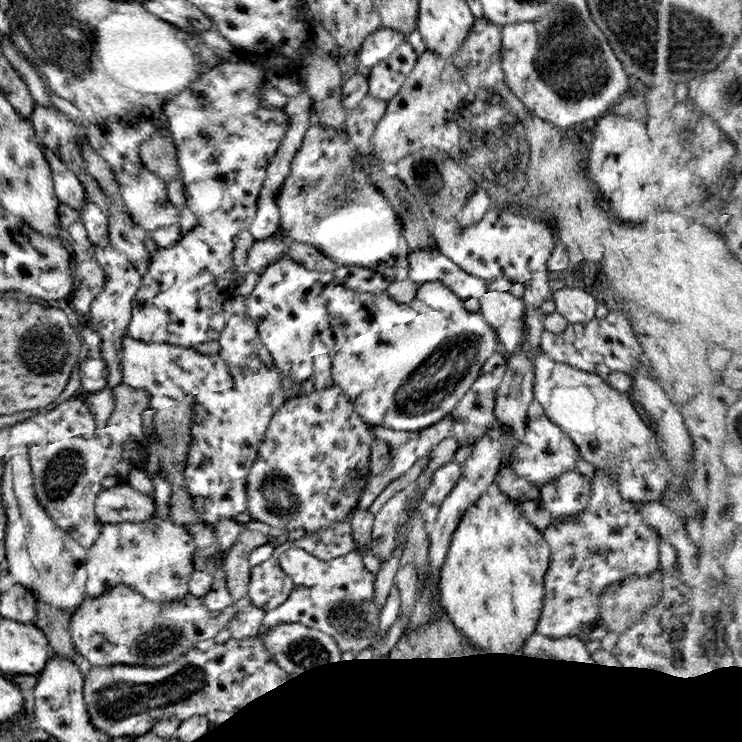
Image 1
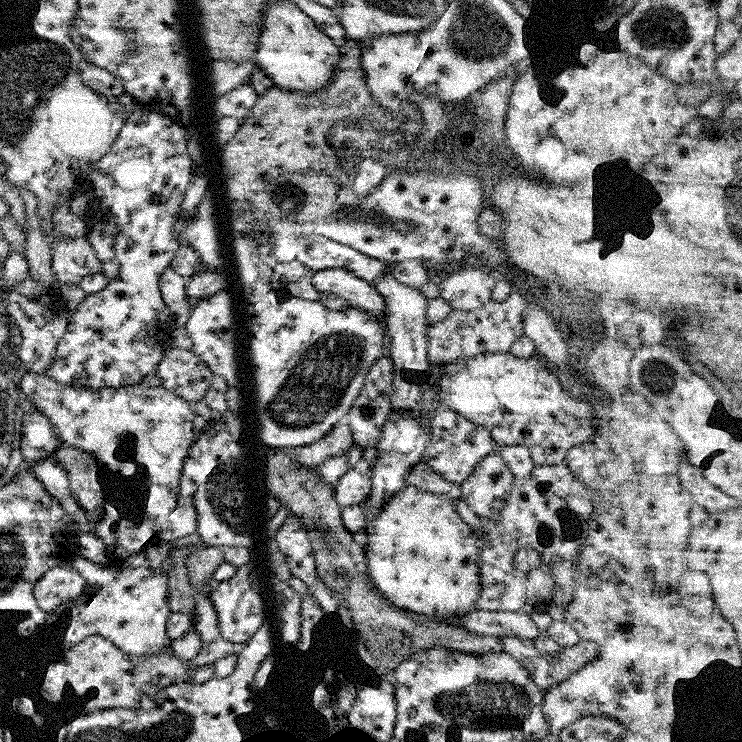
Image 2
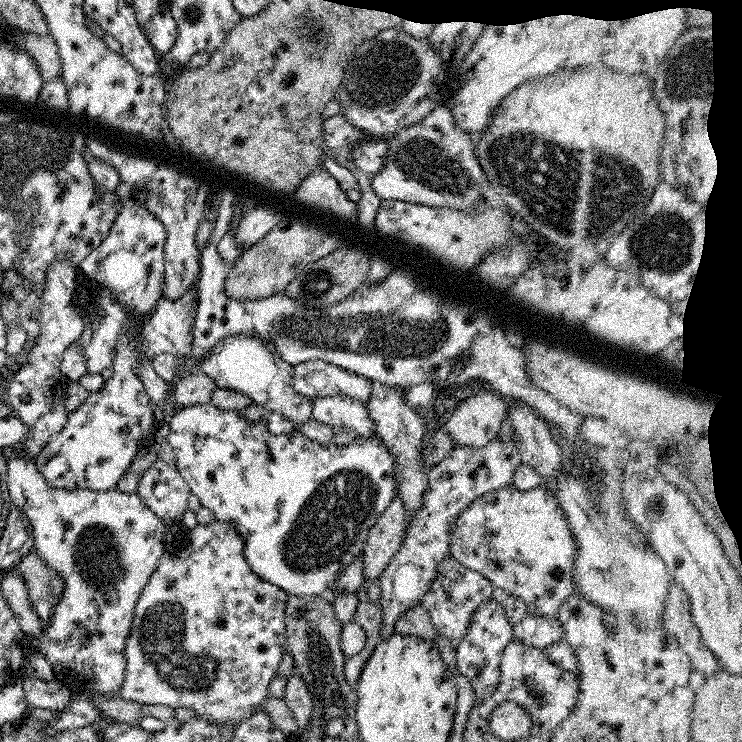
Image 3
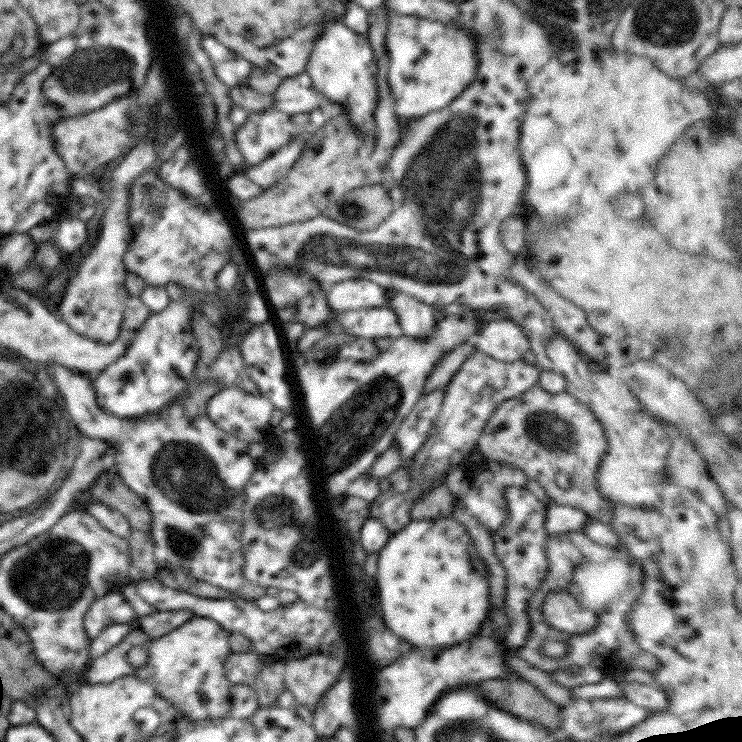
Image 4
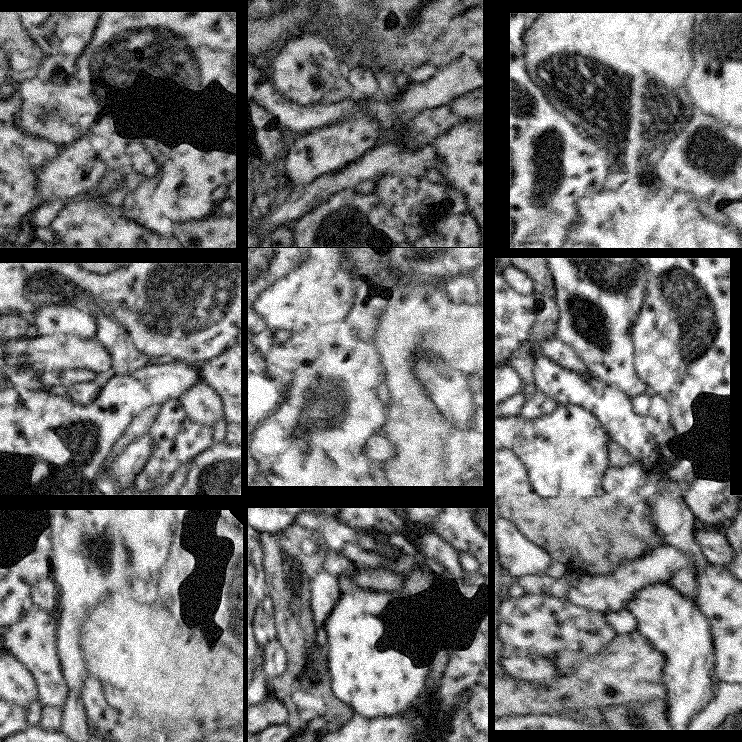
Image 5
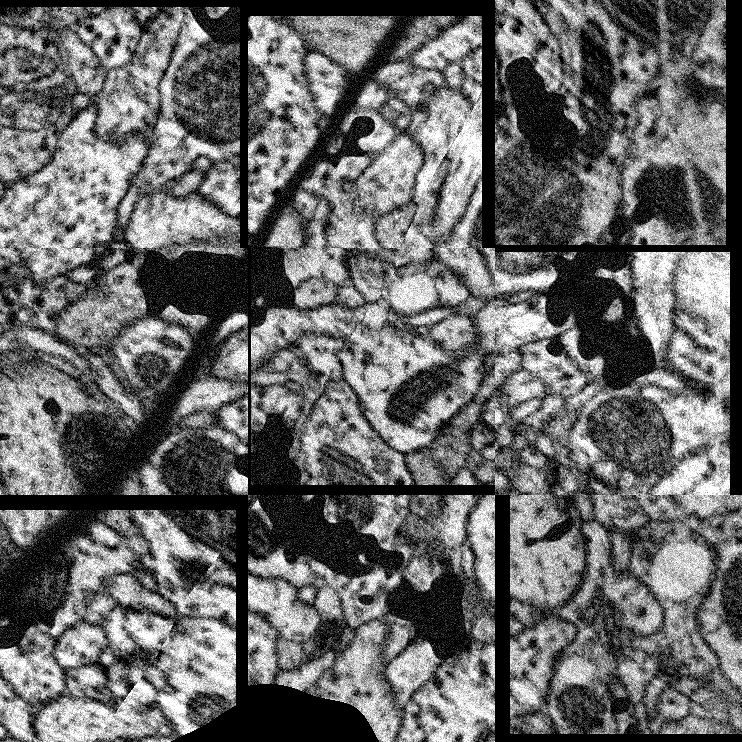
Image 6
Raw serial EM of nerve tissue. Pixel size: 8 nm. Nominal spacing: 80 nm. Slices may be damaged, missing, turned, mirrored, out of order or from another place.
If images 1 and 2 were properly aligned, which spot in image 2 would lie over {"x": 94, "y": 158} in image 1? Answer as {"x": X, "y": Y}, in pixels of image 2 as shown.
{"x": 33, "y": 225}

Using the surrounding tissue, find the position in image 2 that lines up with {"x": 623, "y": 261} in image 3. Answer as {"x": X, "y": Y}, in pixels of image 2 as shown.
{"x": 625, "y": 43}

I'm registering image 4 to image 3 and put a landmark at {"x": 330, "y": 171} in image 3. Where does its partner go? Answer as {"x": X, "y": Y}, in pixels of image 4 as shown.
{"x": 334, "y": 3}

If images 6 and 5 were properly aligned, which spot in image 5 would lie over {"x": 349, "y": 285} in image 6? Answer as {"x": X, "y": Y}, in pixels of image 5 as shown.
{"x": 20, "y": 313}

